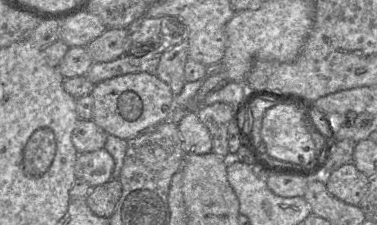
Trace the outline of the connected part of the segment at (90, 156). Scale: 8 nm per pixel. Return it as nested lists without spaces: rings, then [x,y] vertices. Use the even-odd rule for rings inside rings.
[[[104,148],[79,154],[75,163],[76,178],[84,180],[91,188],[108,182],[113,169],[114,160]]]

